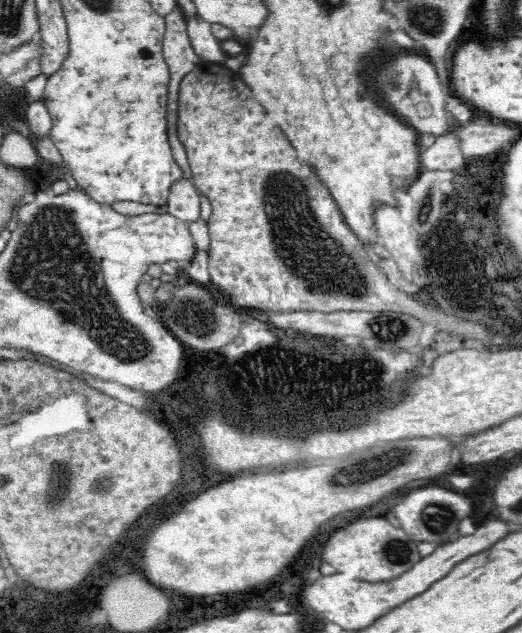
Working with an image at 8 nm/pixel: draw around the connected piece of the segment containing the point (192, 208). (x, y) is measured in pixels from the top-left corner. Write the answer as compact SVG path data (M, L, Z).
M180 177L173 180L168 187L166 212L186 222L200 219L200 194L196 191L190 178Z

